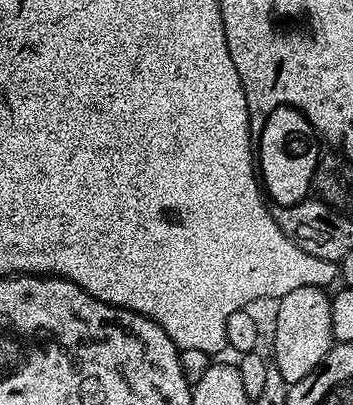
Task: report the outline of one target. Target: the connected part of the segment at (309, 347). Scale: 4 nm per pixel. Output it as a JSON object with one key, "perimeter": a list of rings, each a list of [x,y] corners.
{"perimeter":[[[297,287],[297,291],[289,291],[289,295],[278,298],[277,305],[273,367],[281,379],[292,386],[315,370],[331,350],[331,297],[327,289]]]}

